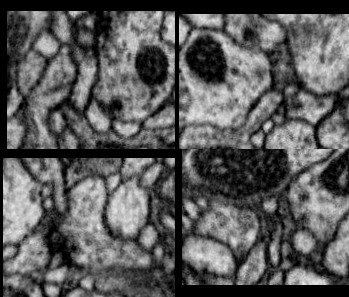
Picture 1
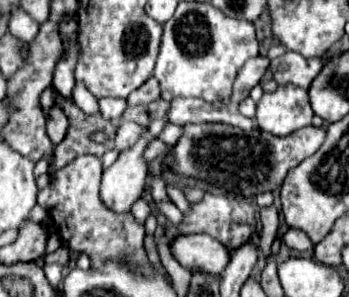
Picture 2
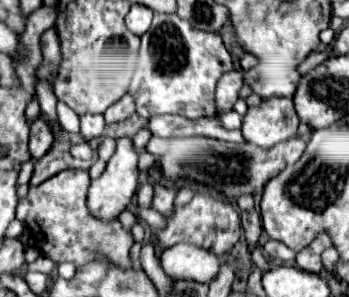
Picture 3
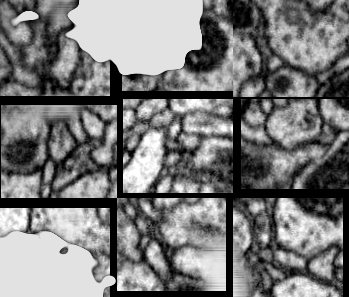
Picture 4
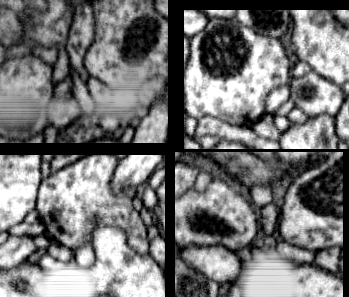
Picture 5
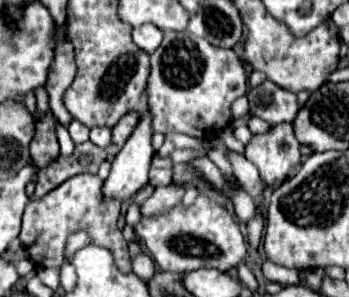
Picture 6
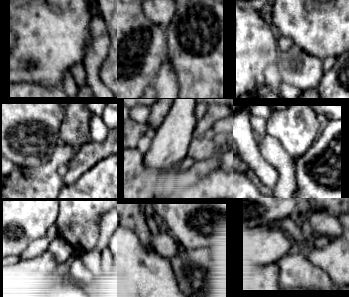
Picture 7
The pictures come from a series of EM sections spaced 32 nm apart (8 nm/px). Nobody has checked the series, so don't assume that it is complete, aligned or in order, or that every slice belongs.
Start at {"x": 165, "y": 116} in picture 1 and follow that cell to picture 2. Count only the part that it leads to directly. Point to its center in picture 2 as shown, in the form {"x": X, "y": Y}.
{"x": 146, "y": 95}

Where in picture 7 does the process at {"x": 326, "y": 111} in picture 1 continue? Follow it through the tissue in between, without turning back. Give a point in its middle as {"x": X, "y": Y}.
{"x": 303, "y": 72}

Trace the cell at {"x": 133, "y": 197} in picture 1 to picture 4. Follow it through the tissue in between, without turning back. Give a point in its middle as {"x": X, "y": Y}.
{"x": 136, "y": 179}

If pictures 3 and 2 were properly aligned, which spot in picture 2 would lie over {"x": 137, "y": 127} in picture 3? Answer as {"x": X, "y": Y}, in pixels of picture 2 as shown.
{"x": 159, "y": 113}

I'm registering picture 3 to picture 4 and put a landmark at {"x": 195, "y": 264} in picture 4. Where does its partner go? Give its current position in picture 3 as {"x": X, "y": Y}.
{"x": 188, "y": 264}

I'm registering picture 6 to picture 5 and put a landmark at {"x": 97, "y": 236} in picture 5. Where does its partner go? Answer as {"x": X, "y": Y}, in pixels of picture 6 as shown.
{"x": 80, "y": 259}

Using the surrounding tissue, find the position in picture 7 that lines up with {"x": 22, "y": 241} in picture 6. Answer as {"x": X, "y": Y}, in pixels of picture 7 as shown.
{"x": 61, "y": 224}

